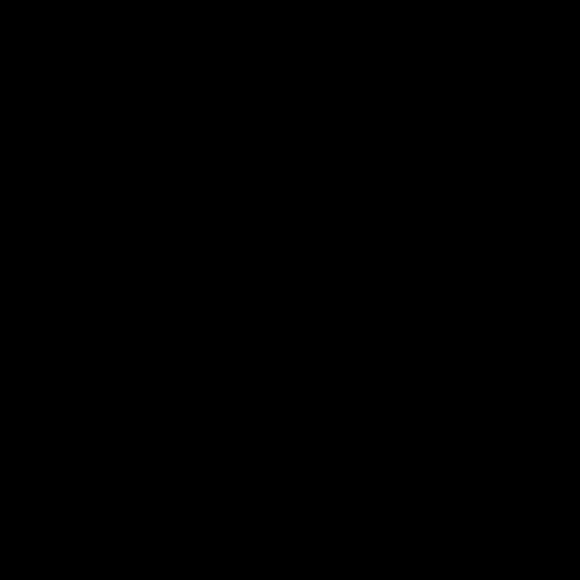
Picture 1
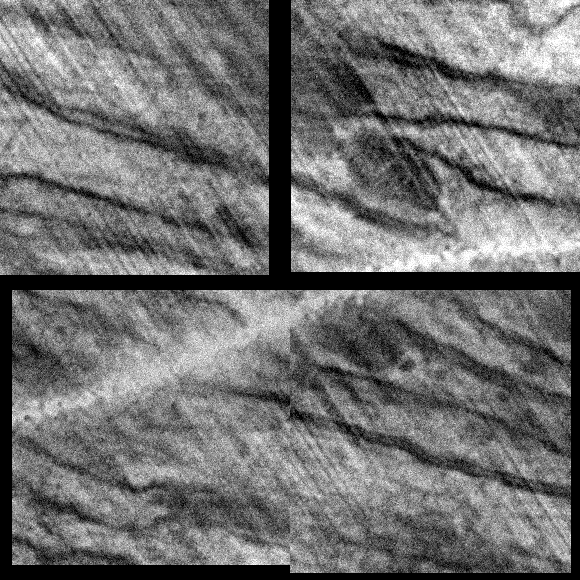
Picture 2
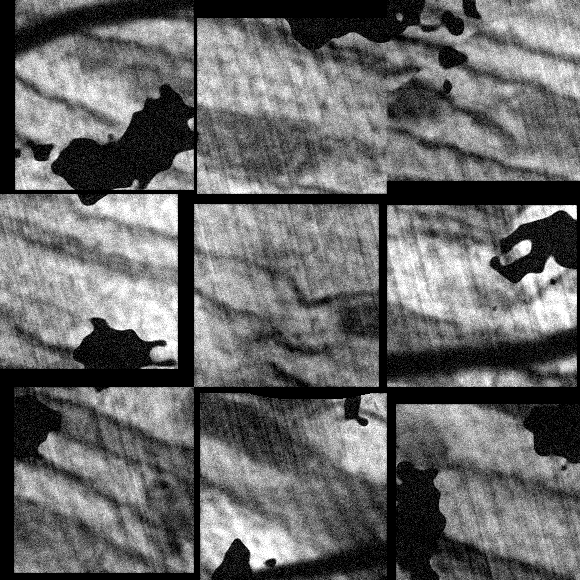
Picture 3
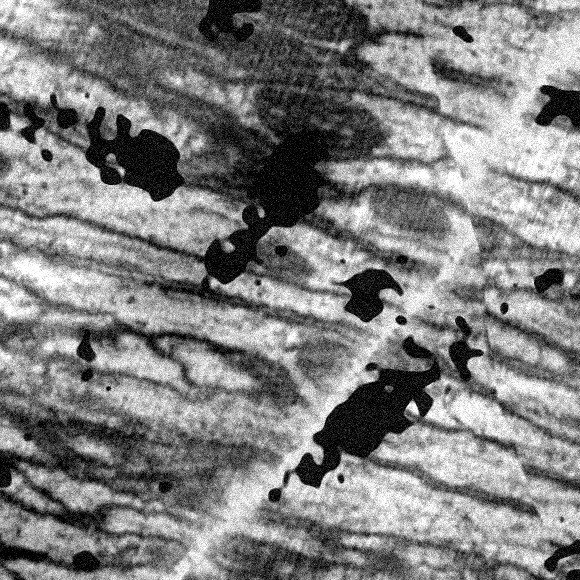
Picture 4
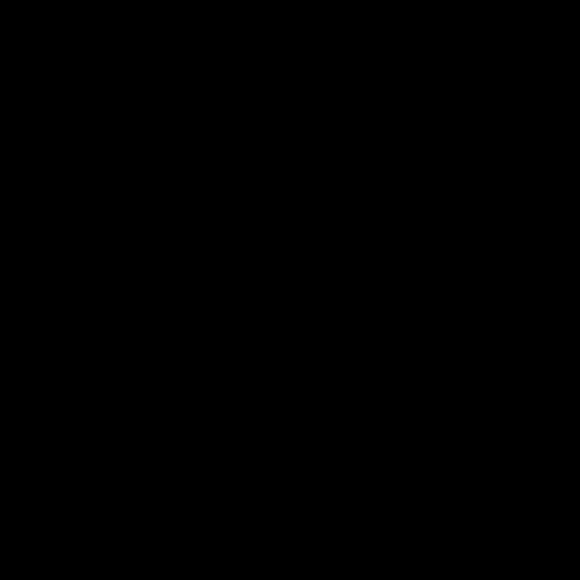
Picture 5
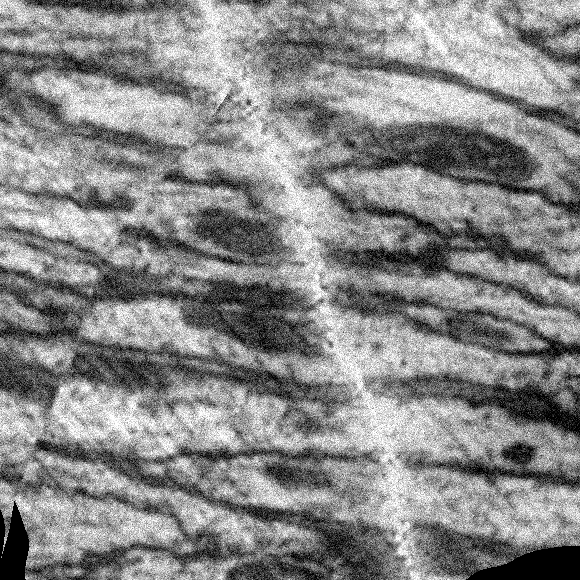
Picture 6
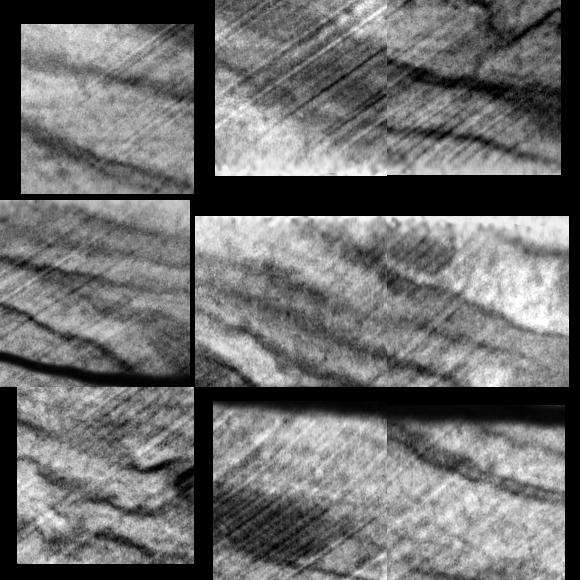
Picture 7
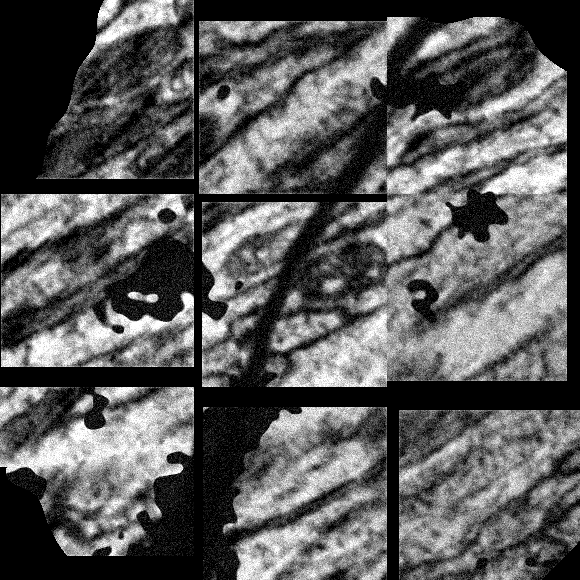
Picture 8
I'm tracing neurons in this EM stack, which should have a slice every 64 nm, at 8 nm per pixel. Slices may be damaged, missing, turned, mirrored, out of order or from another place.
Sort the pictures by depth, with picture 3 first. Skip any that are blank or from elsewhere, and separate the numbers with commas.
3, 7, 2, 4, 8, 6

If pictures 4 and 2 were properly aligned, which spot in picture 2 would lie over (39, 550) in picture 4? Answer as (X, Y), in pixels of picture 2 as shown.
(64, 502)

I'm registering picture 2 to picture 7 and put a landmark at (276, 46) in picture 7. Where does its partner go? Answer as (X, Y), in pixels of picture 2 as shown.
(235, 42)

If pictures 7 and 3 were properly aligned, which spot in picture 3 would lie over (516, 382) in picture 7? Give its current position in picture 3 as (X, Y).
(155, 495)

